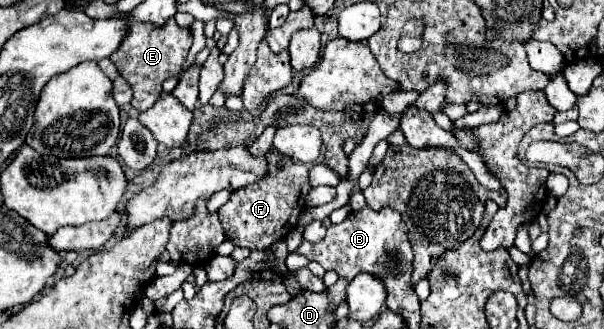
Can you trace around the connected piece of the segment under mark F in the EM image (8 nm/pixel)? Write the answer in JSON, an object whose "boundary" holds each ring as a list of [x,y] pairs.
{"boundary":[[[271,149],[265,159],[269,167],[267,175],[253,185],[237,189],[219,209],[227,239],[231,239],[237,247],[267,249],[277,237],[287,235],[297,225],[297,217],[305,207],[305,197],[309,193],[307,167],[295,163],[291,157],[285,157],[277,149]]]}

